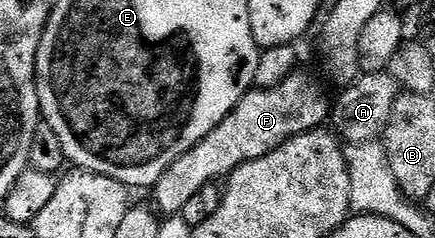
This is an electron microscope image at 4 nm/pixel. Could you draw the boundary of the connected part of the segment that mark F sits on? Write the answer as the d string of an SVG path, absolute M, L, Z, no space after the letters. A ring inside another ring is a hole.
M297 70L285 82L272 88L252 87L241 102L197 146L177 158L153 185L154 207L163 214L182 213L185 202L201 190L201 186L214 184L235 172L245 162L265 158L277 146L289 142L306 132L322 129L328 123L333 107L332 97L323 89L324 81L303 70Z

